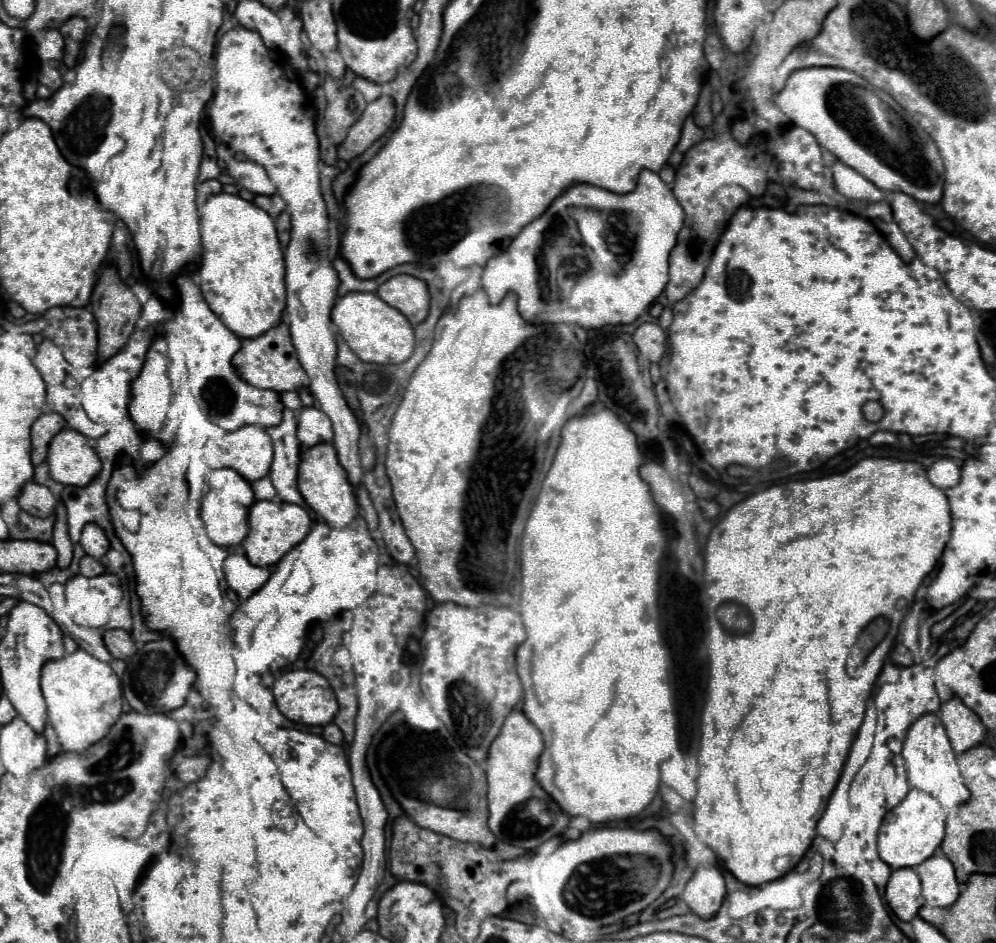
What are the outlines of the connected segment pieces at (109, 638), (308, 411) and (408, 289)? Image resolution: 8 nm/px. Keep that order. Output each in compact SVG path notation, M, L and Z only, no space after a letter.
M108 629L108 631L104 631L102 639L114 659L126 659L136 650L130 633L124 629Z
M302 407L298 411L298 439L304 447L332 441L332 423L326 413L316 407Z
M392 277L378 287L376 295L394 309L400 309L400 313L404 313L412 325L422 323L428 315L428 291L426 285L416 277Z

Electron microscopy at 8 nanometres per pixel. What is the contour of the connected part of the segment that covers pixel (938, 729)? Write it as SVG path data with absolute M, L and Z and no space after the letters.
M924 713L924 717L918 717L904 739L902 757L908 771L908 783L910 787L922 789L936 797L944 809L952 809L954 805L960 805L968 801L968 787L964 785L964 779L958 765L958 755L954 753L950 739L946 735L946 729L936 713Z

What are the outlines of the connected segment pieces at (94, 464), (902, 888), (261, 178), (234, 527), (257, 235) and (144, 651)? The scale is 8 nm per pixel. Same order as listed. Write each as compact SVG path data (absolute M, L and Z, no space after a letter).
M54 437L54 439L52 439L52 443L50 443L50 447L48 447L50 475L52 475L52 479L58 481L58 483L84 487L84 485L88 485L88 483L92 481L92 477L100 471L100 459L98 459L96 451L86 443L86 437L84 437L84 445L82 445L82 441L80 441L80 445L78 445L78 441L76 441L76 445L74 445L76 451L74 451L74 453L72 453L70 447L72 447L72 445L70 445L68 439L66 439L66 441L64 441L62 437Z
M912 867L892 871L886 885L886 901L902 921L910 921L918 915L918 909L924 905L924 897L920 877Z
M220 143L218 145L218 157L226 163L228 175L244 189L256 193L256 195L272 195L276 193L276 187L272 185L266 169L262 165L256 165L254 161L238 161L234 153Z
M220 467L220 469L212 469L210 475L206 477L206 489L202 495L202 521L204 521L204 529L208 533L208 537L220 545L240 545L244 541L244 537L248 535L248 509L254 503L254 493L250 483L236 473L230 467Z
M216 193L210 195L206 203L200 207L200 233L204 253L202 265L193 280L200 287L202 297L210 305L210 309L238 337L256 337L274 327L280 321L282 309L286 305L284 255L280 249L274 219L268 213L264 213L264 209L250 201L244 201L238 195Z
M164 637L160 641L144 643L136 655L126 661L126 671L122 675L122 693L128 705L138 713L168 713L184 705L186 695L194 683L194 673L184 665L174 643Z

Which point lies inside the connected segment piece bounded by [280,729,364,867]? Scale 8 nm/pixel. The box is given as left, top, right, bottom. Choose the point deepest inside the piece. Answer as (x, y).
(315, 774)

